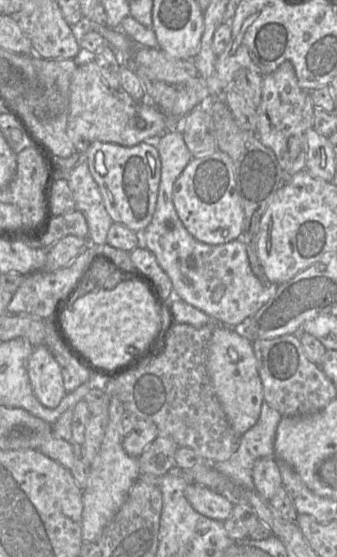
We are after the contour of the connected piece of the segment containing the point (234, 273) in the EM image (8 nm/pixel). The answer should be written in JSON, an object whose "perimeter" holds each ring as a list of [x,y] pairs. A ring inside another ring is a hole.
{"perimeter":[[[160,191],[152,220],[141,232],[136,233],[140,248],[151,251],[161,268],[169,276],[175,297],[194,306],[218,324],[234,327],[254,315],[274,294],[278,284],[260,280],[252,271],[248,259],[248,245],[243,241],[232,241],[222,245],[208,245],[196,240],[185,228],[174,208],[172,194]]]}

